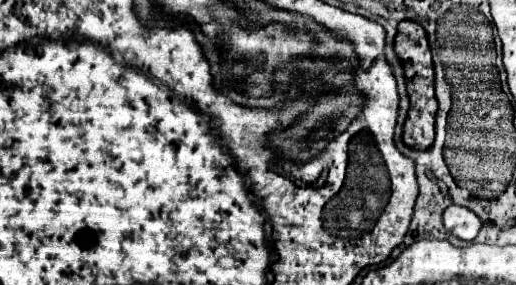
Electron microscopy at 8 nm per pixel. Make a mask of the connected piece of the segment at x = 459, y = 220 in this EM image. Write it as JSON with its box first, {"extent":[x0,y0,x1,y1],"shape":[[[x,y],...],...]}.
{"extent":[443,205,481,241],"shape":[[[449,205],[443,213],[443,225],[445,225],[447,233],[451,233],[463,241],[473,241],[481,229],[481,219],[467,207]]]}

